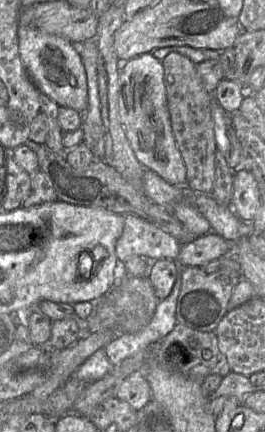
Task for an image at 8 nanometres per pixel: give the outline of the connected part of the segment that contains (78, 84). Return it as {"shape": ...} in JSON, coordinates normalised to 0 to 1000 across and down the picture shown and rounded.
{"shape":[[[68,58],[64,88],[83,148],[151,215],[223,245],[317,264],[332,248],[332,199],[298,109],[238,86],[98,60]]]}

